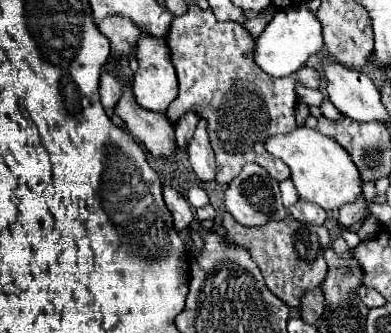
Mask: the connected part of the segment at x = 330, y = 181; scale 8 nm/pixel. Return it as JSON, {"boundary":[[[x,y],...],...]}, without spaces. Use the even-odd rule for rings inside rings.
{"boundary":[[[297,127],[285,135],[273,135],[265,141],[267,153],[285,161],[291,171],[291,181],[299,197],[321,205],[325,211],[335,211],[341,205],[355,201],[361,195],[361,177],[349,153],[333,139],[309,127]]]}

